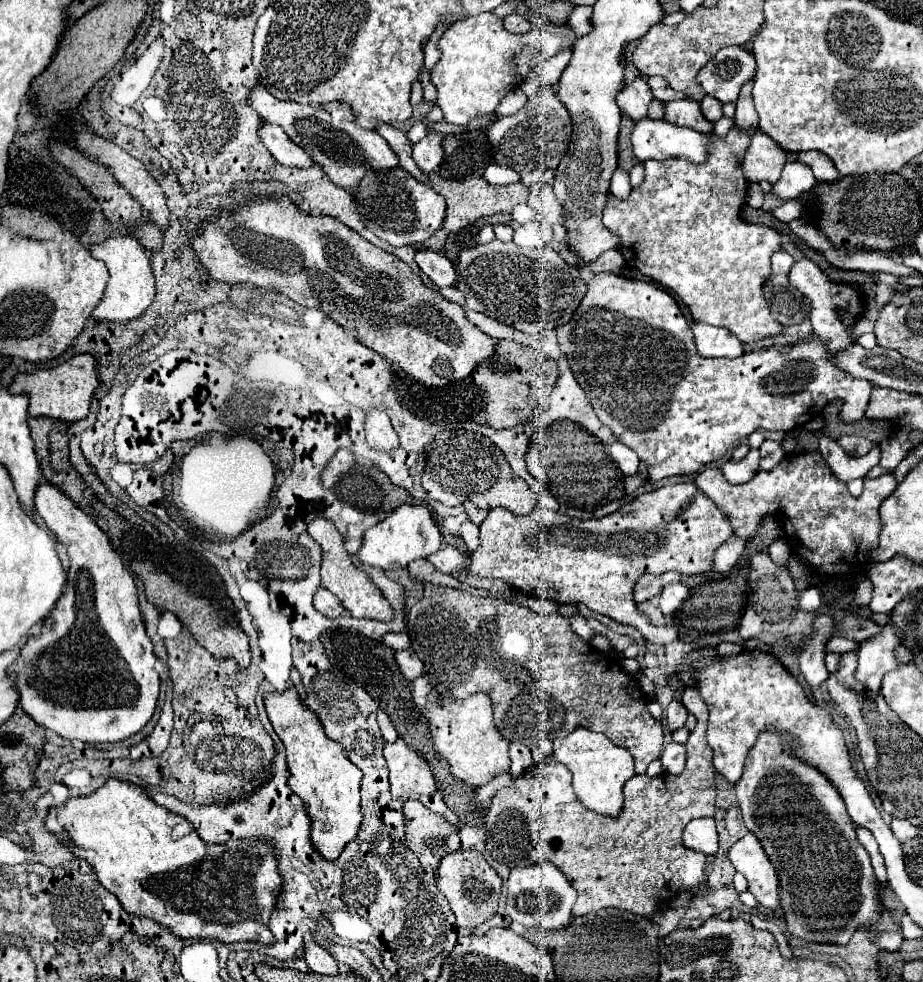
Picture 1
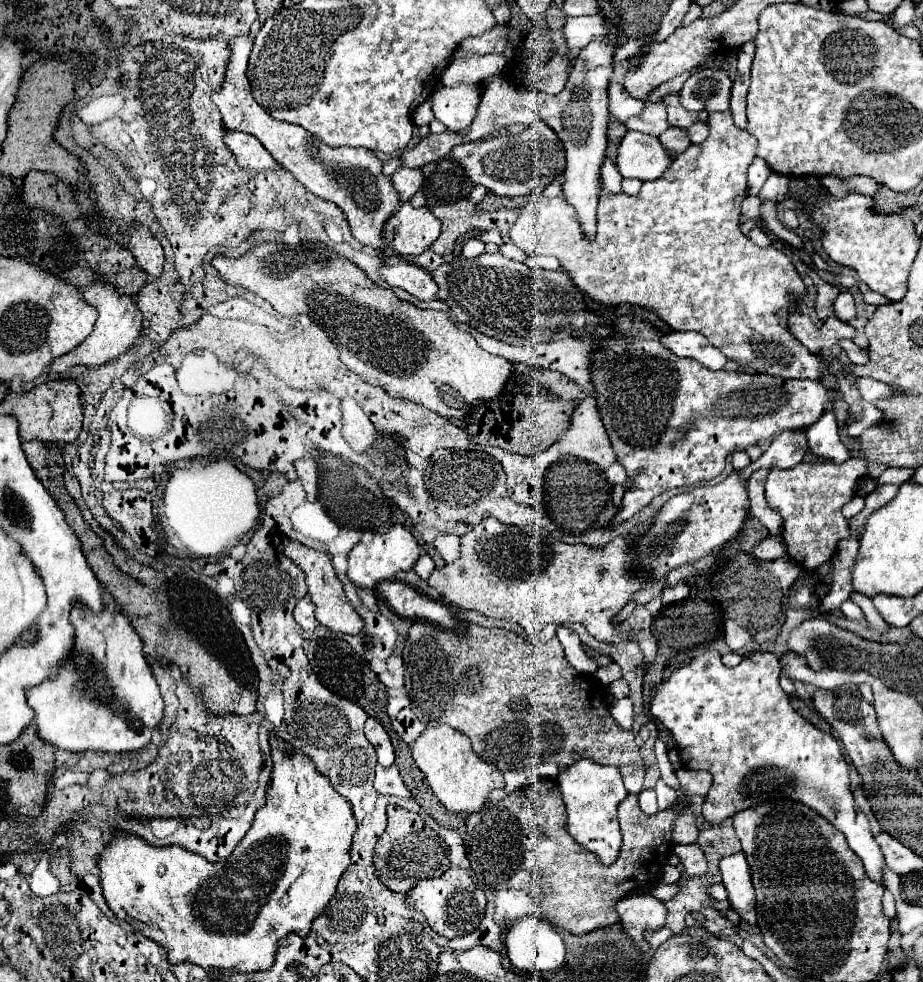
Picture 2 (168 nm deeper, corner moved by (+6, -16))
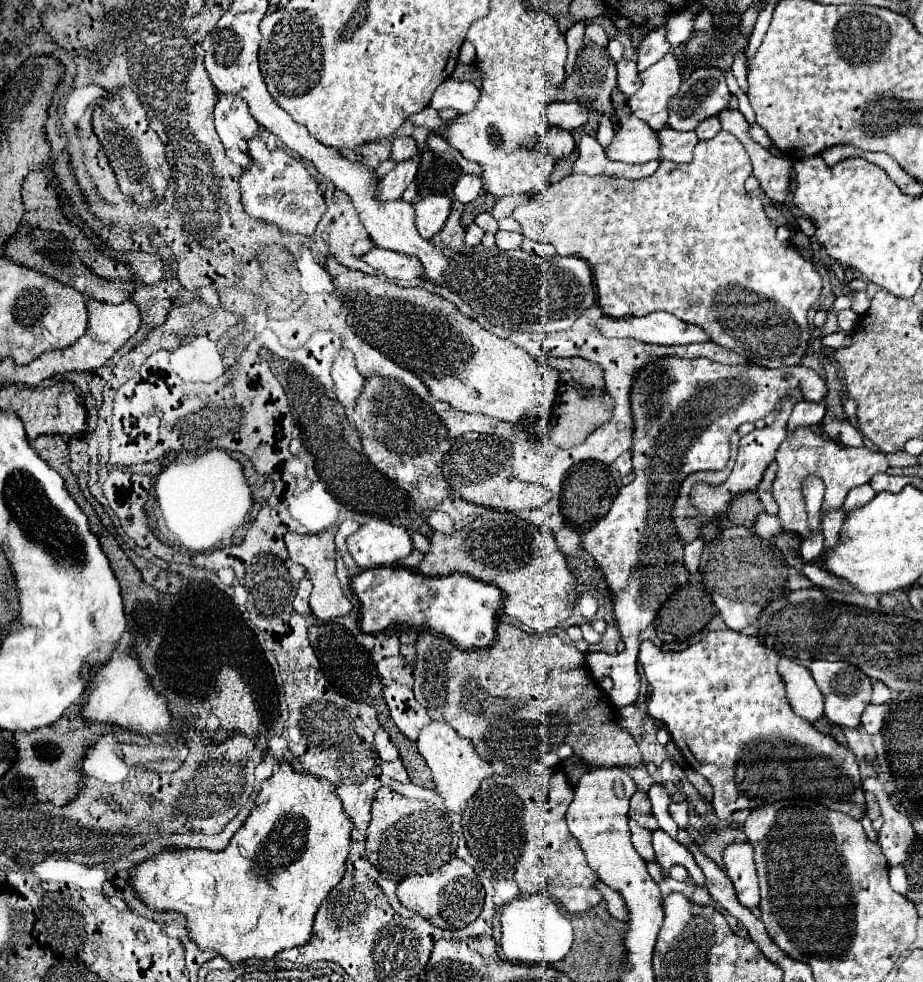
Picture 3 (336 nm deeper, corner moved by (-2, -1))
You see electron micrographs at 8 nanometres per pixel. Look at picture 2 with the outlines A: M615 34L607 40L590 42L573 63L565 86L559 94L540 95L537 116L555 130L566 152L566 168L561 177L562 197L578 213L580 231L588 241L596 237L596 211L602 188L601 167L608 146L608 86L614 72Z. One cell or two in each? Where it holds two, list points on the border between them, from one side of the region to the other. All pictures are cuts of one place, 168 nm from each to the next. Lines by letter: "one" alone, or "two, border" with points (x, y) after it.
A: one

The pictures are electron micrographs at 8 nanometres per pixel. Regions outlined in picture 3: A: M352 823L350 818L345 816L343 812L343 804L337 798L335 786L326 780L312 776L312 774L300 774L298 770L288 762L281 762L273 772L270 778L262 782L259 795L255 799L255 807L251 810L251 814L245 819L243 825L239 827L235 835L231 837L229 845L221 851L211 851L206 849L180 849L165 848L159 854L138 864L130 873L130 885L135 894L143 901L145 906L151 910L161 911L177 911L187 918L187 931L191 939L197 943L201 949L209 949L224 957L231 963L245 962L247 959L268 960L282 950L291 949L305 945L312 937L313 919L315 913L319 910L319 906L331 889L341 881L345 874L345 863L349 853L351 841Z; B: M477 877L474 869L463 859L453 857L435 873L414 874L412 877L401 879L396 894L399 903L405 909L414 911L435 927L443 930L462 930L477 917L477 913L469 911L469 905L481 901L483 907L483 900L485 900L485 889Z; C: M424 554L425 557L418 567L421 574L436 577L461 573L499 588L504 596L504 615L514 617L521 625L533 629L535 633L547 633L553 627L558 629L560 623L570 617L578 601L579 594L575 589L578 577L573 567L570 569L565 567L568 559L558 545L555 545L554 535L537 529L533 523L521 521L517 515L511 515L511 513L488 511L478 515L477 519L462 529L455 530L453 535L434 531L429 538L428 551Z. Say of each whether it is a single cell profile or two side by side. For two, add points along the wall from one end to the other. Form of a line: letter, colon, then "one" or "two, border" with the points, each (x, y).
A: one
B: one
C: one

